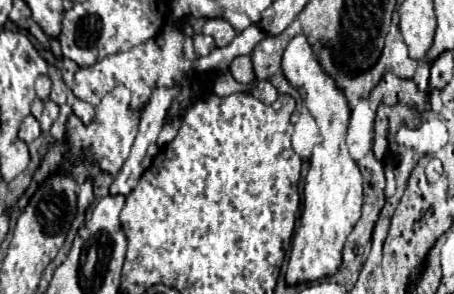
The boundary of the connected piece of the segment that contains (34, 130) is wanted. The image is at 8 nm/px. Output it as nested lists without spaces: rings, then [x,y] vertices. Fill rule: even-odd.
[[[32,114],[24,118],[18,136],[20,136],[20,140],[24,140],[24,142],[28,142],[28,144],[40,136],[40,124],[38,124],[38,120],[36,120]]]

